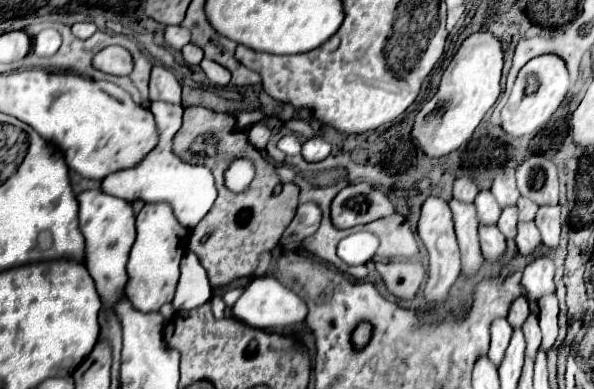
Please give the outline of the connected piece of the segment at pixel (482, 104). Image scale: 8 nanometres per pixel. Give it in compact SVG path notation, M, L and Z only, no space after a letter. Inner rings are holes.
M475 32L461 44L459 52L453 56L451 64L441 76L437 94L415 116L415 124L411 130L411 136L429 158L443 158L473 136L473 130L479 126L501 92L501 68L501 44L489 32Z

